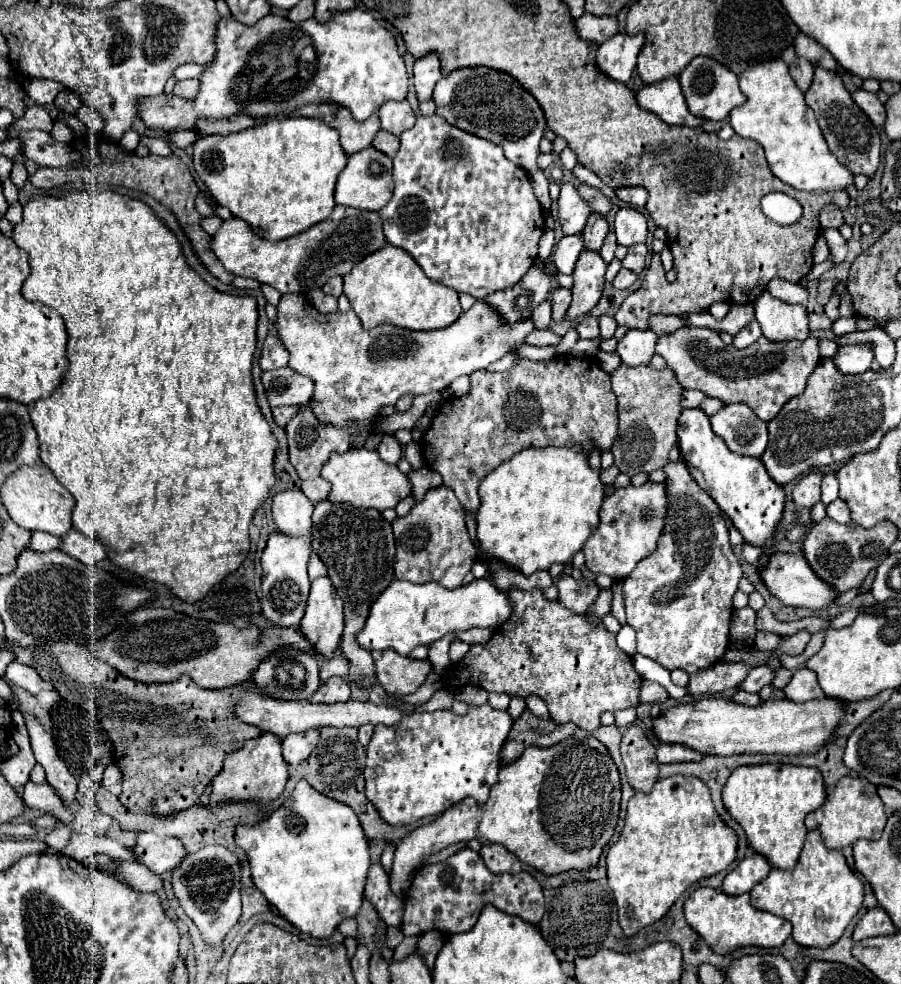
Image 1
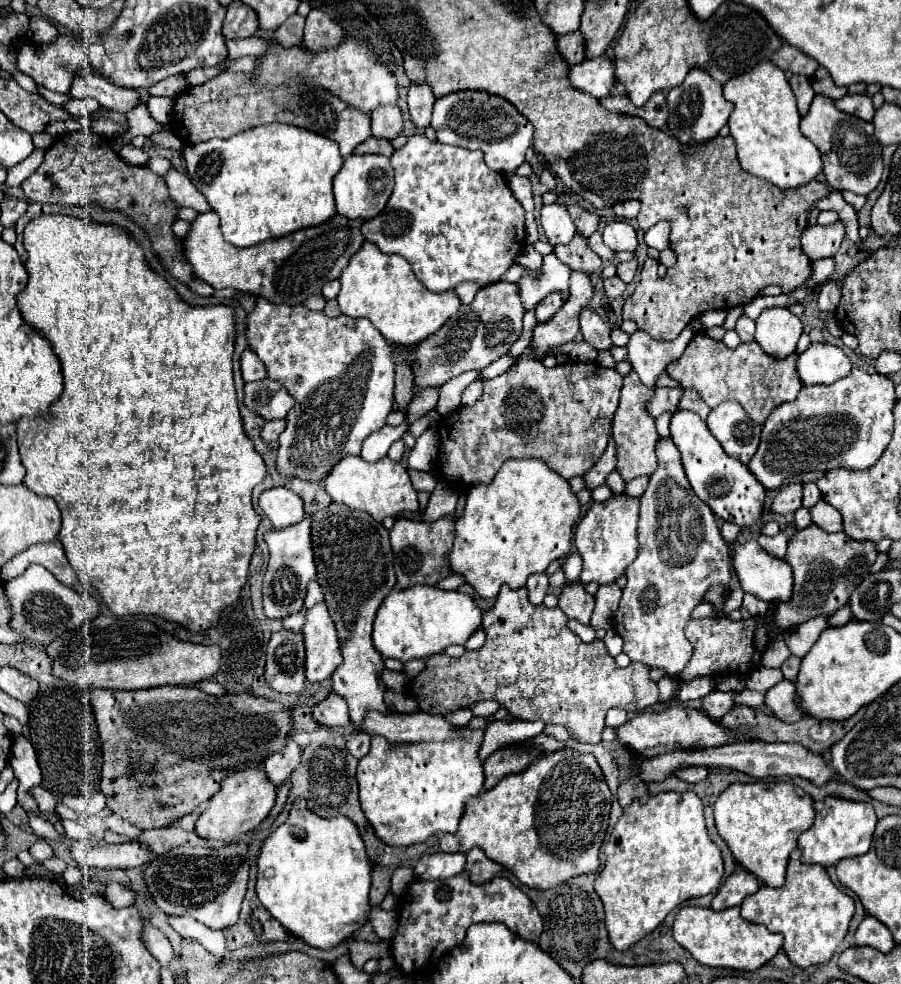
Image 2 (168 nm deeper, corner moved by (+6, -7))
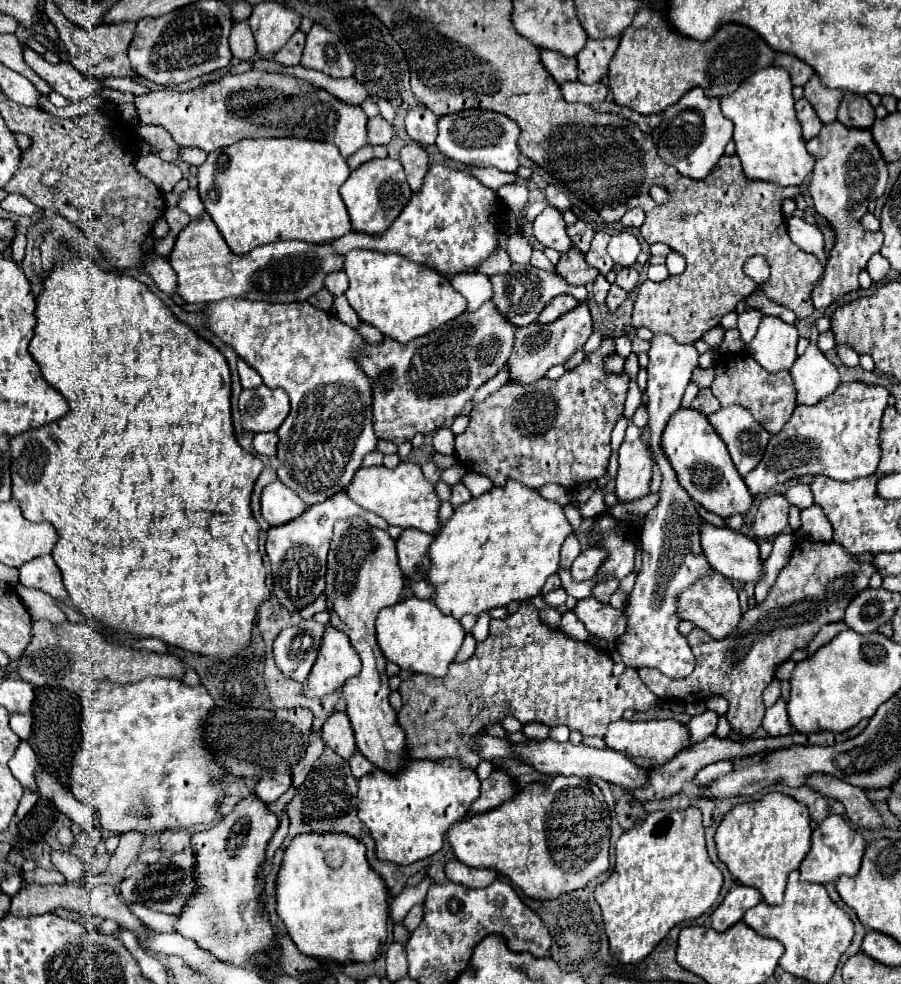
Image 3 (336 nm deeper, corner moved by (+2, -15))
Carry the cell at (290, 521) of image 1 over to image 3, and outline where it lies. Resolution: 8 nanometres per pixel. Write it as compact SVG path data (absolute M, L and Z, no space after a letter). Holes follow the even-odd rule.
M274 481L264 487L262 497L260 497L260 507L262 507L262 517L270 525L282 525L298 517L302 511L306 511L304 501L290 491L282 481Z

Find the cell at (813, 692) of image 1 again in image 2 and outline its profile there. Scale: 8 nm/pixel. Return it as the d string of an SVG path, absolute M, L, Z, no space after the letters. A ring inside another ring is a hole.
M778 683L766 691L766 705L774 711L774 715L786 723L794 723L802 719L804 711L798 705L798 695L796 695L796 683Z

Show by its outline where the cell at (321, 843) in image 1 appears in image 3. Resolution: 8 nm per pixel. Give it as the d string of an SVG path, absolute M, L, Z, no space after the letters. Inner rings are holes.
M346 833L296 835L284 851L284 863L278 873L276 891L278 915L302 955L318 961L336 961L342 965L370 963L380 955L380 947L388 937L388 889L384 879L368 865L366 847L358 839Z

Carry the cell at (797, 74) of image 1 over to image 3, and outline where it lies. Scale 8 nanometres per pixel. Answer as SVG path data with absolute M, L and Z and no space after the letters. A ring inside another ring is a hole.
M800 99L800 101L796 101L796 113L798 113L798 121L802 125L802 139L804 141L814 139L814 135L818 135L822 129L822 121L814 113L812 105L806 99Z

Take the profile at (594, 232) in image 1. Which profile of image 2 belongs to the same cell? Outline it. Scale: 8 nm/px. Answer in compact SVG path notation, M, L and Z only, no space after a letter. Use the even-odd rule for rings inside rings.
M574 235L574 239L566 245L556 245L554 253L562 263L566 263L574 271L584 271L584 273L596 273L602 267L602 259L590 251L586 237L584 235Z

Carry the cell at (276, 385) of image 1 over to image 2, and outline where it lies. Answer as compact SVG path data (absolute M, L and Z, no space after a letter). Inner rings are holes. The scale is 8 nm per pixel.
M262 379L254 383L246 383L244 387L244 403L250 411L270 419L284 419L294 405L294 397L282 387L282 383L274 379Z

